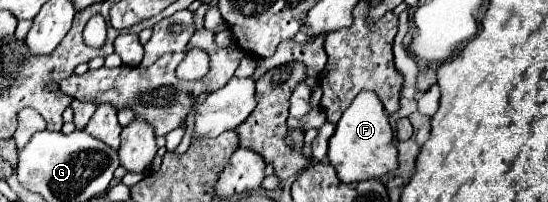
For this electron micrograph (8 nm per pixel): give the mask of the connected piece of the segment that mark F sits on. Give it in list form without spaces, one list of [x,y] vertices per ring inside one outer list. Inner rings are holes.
[[[363,91],[347,107],[329,141],[327,159],[335,167],[343,183],[379,179],[381,175],[397,167],[397,147],[393,145],[393,131],[387,121],[387,113],[375,93]]]

